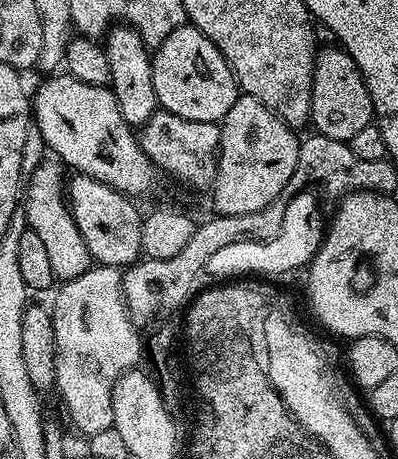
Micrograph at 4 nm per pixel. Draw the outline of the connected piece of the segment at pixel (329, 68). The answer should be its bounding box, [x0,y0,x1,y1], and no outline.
[310,45,374,142]

